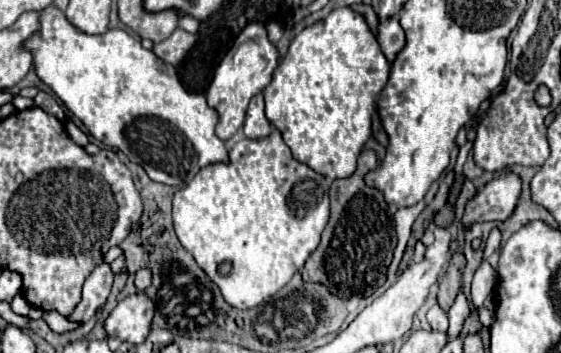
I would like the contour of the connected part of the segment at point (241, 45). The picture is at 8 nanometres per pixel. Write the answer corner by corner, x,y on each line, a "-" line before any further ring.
252,21
248,23
242,33
234,41
234,49
230,49
224,59
220,61
214,79
206,91
208,103
218,111
220,123
218,123
218,137
230,139
232,135
238,133
238,129
244,125
246,117
246,107
250,99
258,93
264,91
264,87
272,81
272,75
278,67
278,47
268,39
266,25

